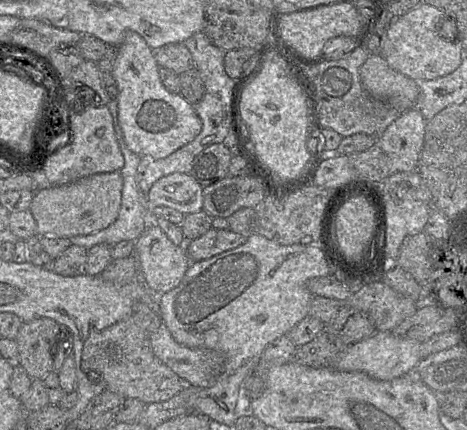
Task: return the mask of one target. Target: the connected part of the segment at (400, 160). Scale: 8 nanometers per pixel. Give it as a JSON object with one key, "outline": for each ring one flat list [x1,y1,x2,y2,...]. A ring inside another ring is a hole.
{"outline":[[409,109,377,138,377,146,390,159,390,175,416,171,424,145,427,121,417,109]]}

